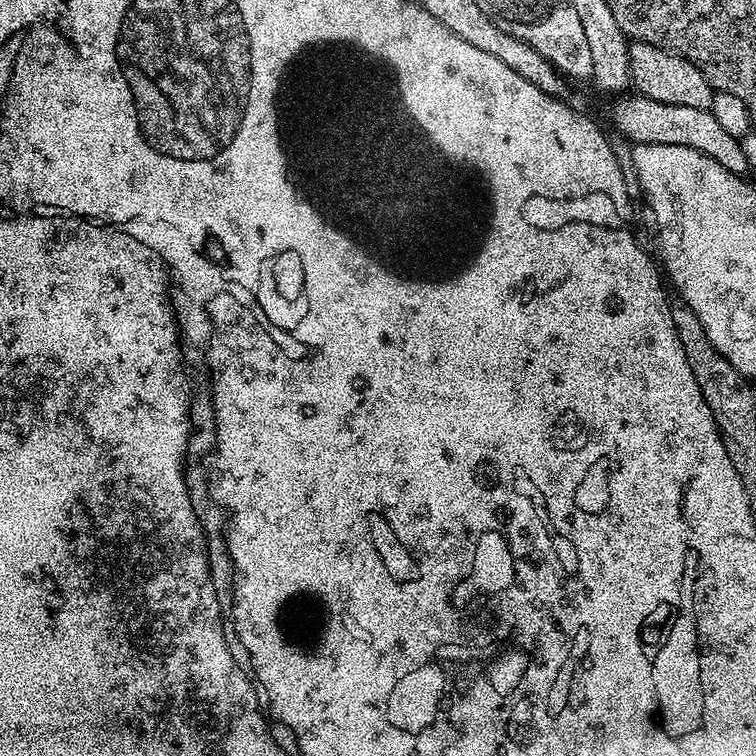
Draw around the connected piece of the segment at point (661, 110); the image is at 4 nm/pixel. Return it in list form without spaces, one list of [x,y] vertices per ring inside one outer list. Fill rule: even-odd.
[[[639,94],[628,95],[621,95],[617,99],[621,100],[612,108],[612,124],[625,136],[621,136],[625,141],[632,144],[657,144],[658,146],[681,144],[682,146],[690,146],[694,150],[714,158],[714,162],[718,162],[718,166],[726,166],[726,170],[737,174],[744,174],[749,171],[746,154],[742,154],[739,139],[726,134],[726,130],[722,130],[722,126],[718,126],[714,114],[709,109],[699,108],[698,106],[674,106],[672,102],[654,102],[654,98],[646,98]]]

